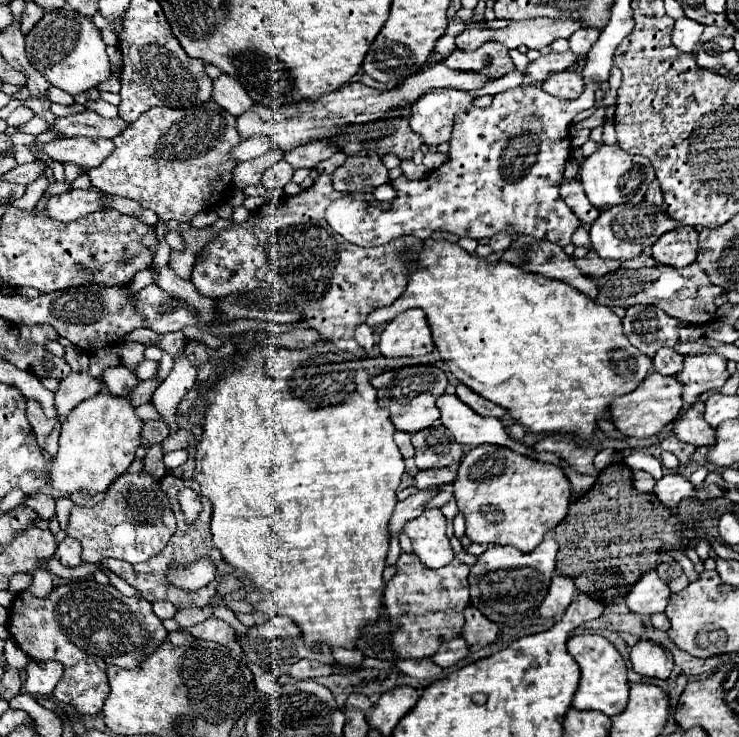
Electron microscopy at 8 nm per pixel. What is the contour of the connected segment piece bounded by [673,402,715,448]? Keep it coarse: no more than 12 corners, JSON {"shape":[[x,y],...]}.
{"shape":[[695,402],[675,426],[675,436],[693,446],[713,446],[715,428],[705,424]]}

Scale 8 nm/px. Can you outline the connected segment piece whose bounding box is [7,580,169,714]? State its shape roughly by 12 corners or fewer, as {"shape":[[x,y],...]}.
{"shape":[[95,580],[15,596],[7,630],[57,660],[53,696],[99,714],[107,666],[169,634],[151,602]]}

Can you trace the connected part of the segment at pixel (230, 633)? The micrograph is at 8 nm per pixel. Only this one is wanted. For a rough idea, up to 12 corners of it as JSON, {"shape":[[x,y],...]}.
{"shape":[[207,618],[181,632],[229,646],[235,630],[221,618]]}

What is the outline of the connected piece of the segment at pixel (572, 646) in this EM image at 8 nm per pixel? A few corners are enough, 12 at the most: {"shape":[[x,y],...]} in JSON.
{"shape":[[597,634],[567,640],[581,668],[577,710],[625,710],[627,666]]}

